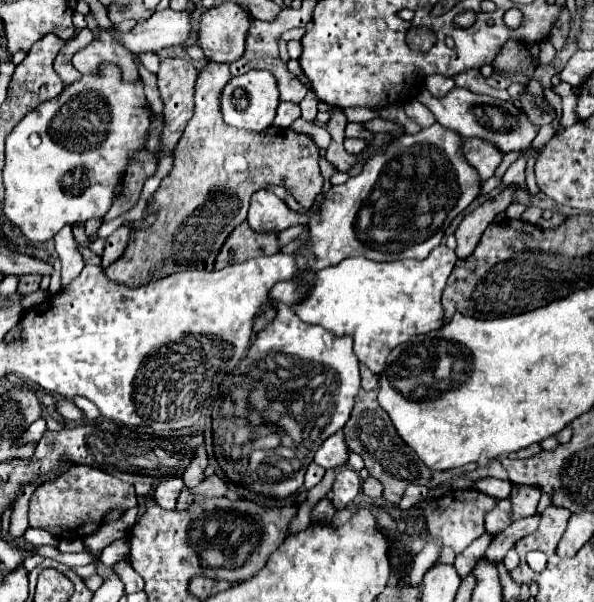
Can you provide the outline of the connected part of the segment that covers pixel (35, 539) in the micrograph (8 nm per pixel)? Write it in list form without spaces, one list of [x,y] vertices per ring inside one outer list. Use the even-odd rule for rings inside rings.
[[[29,527],[23,537],[34,546],[51,545],[57,547],[60,542],[60,539],[57,539],[57,537],[45,533],[43,529],[35,529],[35,527]]]

